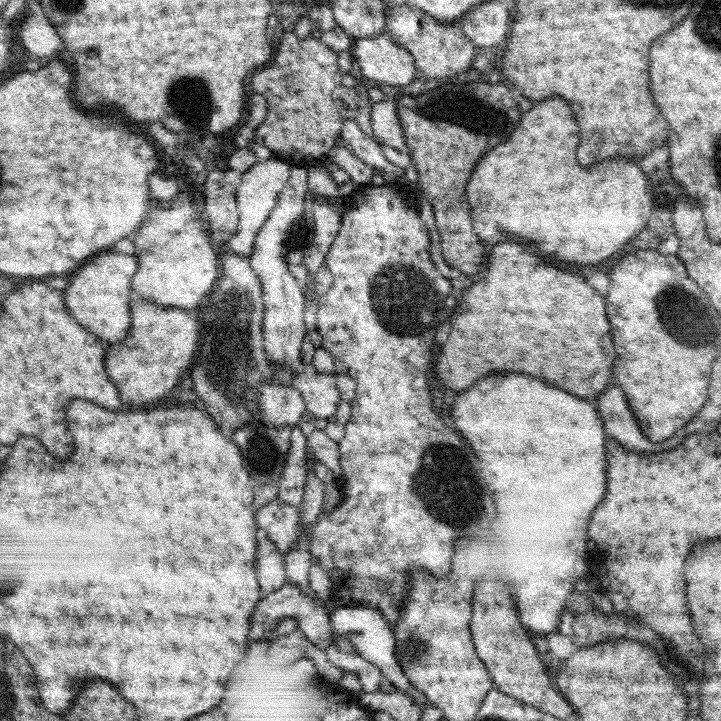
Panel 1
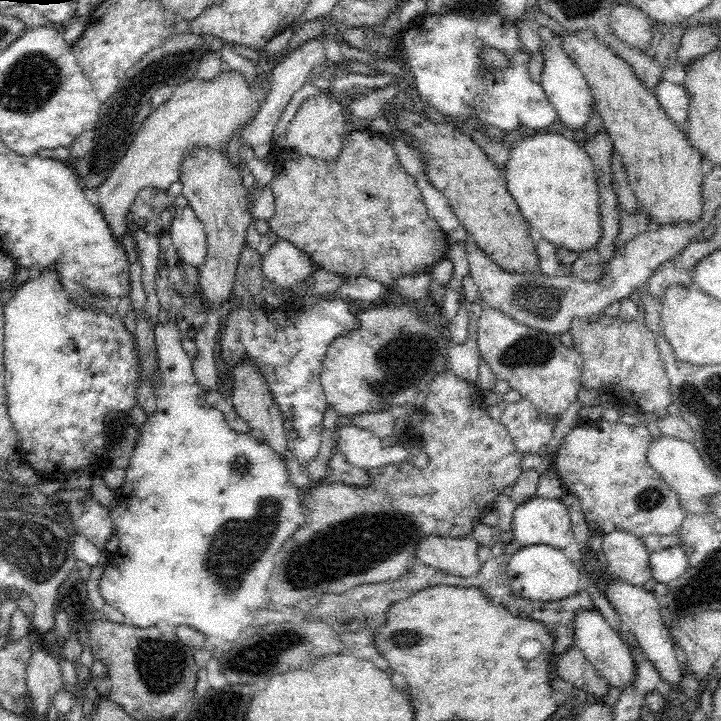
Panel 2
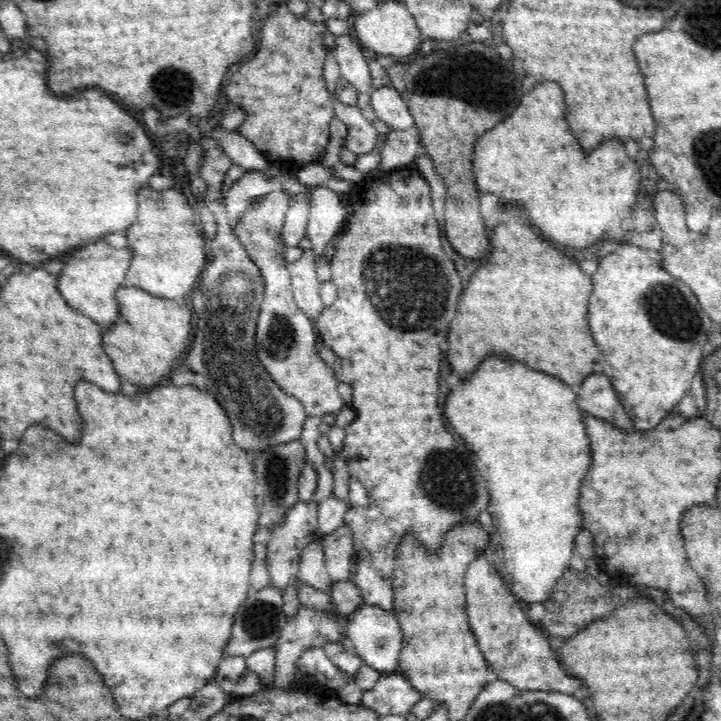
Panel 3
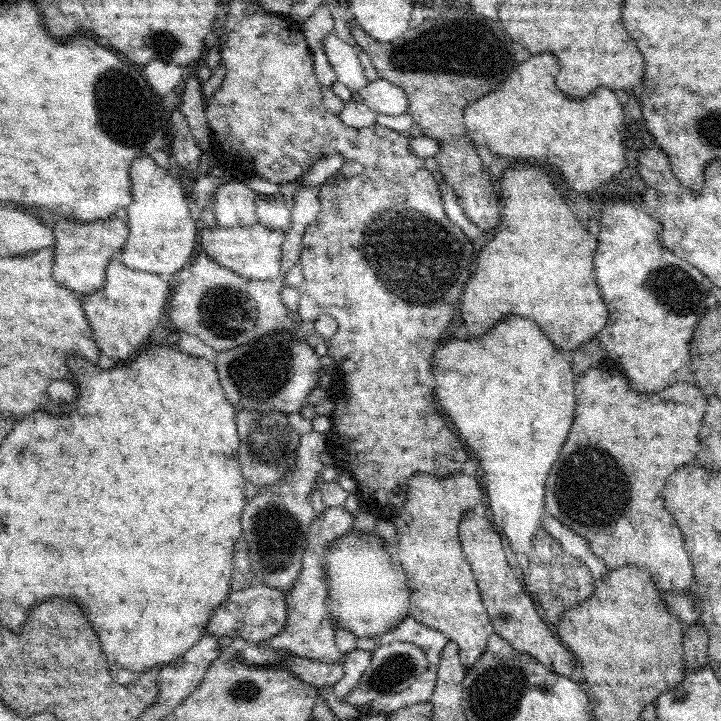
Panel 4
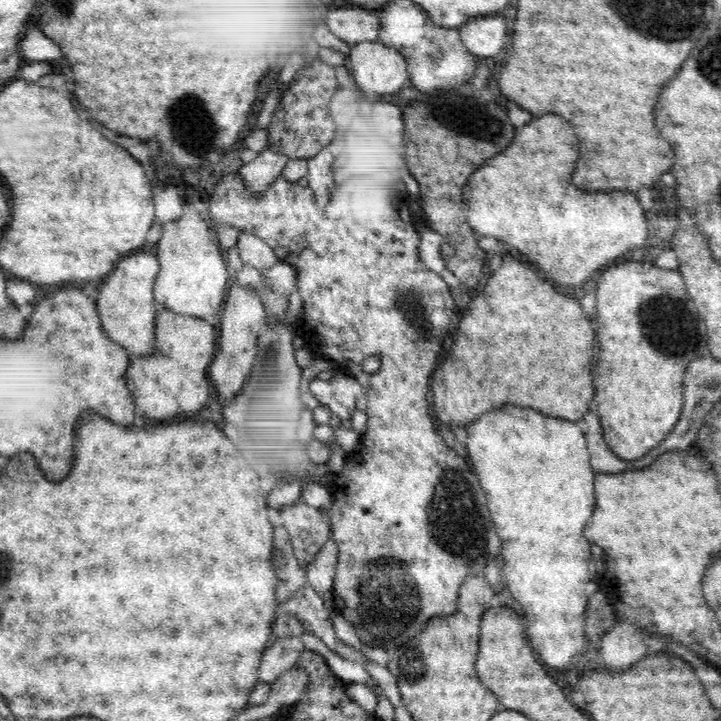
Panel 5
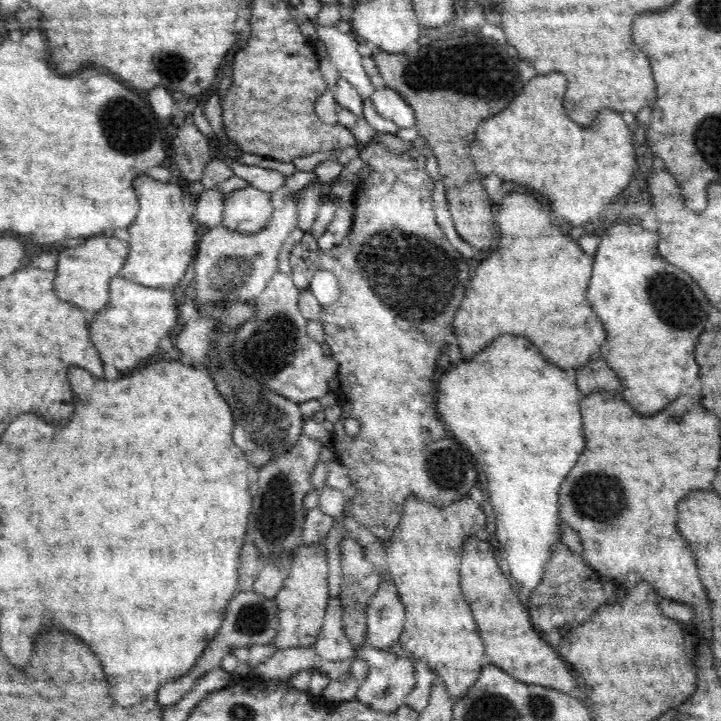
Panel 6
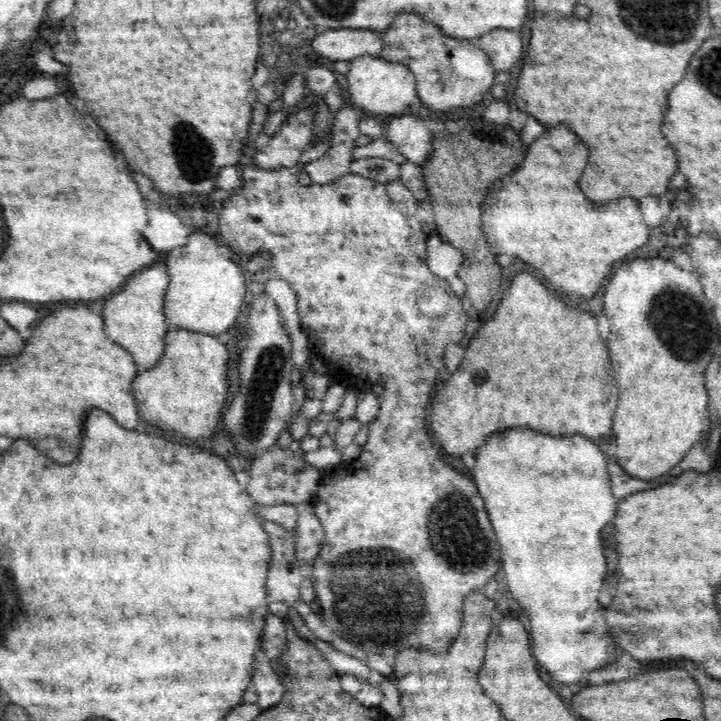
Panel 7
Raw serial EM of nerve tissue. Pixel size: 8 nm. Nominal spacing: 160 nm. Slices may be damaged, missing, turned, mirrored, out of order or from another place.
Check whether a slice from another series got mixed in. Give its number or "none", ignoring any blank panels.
2

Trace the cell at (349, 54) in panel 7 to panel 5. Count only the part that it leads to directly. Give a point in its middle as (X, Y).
(354, 25)

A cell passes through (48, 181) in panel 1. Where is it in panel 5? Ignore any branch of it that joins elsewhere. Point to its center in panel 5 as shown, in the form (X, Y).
(77, 212)

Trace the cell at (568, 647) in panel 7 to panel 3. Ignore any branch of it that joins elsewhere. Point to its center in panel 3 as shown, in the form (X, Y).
(525, 426)

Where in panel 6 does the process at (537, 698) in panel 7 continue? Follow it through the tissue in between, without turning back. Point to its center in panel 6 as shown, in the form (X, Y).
(503, 620)

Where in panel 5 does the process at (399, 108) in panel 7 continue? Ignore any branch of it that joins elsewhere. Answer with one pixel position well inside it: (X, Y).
(377, 70)

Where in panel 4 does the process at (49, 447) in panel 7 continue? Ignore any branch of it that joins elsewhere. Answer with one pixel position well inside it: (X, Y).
(20, 328)

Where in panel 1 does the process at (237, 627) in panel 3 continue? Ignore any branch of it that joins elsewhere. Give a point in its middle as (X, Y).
(288, 602)

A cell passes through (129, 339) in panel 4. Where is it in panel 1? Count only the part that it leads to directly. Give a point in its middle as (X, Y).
(164, 341)

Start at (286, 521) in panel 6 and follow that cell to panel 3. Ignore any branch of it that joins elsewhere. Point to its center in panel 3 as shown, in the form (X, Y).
(279, 469)

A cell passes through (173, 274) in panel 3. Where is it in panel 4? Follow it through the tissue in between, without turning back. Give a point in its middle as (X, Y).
(163, 231)

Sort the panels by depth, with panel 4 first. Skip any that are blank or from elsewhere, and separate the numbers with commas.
4, 6, 3, 1, 5, 7

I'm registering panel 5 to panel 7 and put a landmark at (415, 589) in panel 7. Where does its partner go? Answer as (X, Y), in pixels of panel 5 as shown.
(418, 593)

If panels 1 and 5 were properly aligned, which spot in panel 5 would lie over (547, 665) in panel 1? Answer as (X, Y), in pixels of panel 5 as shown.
(559, 664)

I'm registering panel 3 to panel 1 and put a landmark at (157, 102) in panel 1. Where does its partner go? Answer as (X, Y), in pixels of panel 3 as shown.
(144, 106)

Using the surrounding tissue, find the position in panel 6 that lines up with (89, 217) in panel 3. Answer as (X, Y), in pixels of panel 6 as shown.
(96, 220)

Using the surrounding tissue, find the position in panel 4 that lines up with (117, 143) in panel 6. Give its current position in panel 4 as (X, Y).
(119, 133)

